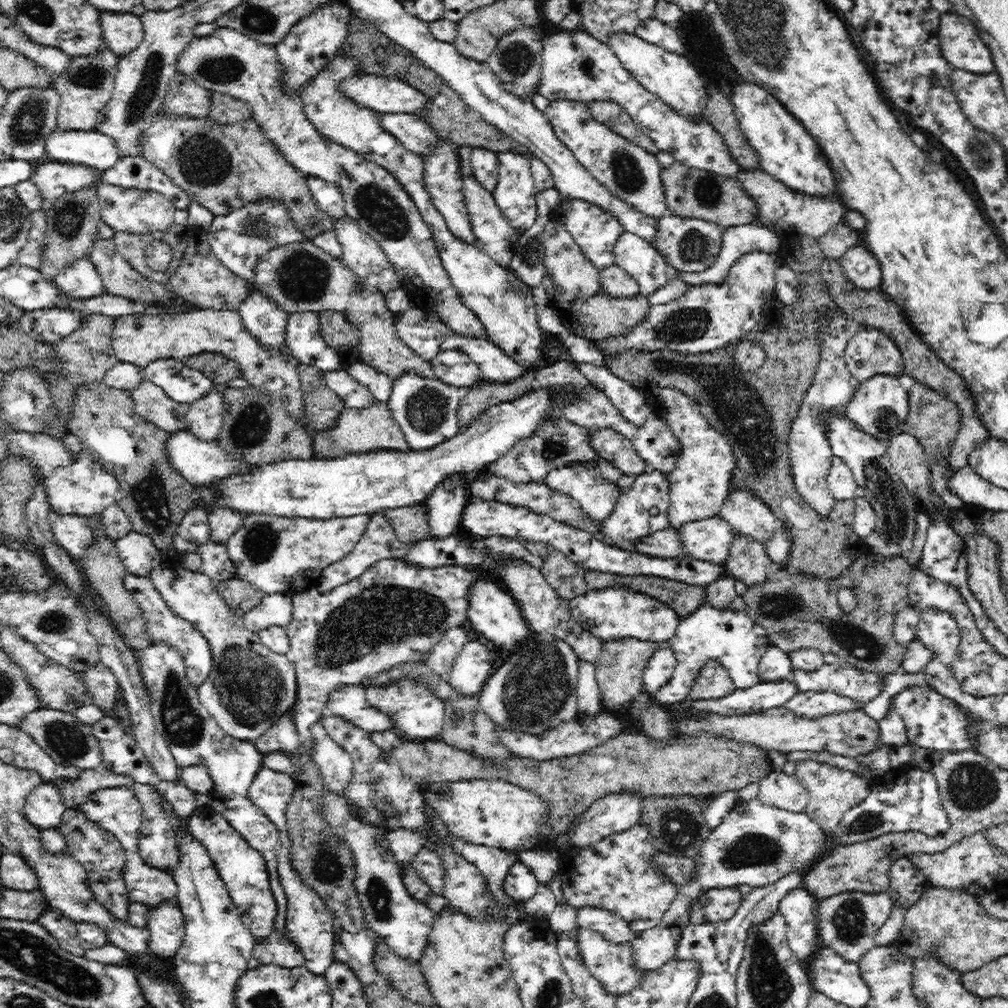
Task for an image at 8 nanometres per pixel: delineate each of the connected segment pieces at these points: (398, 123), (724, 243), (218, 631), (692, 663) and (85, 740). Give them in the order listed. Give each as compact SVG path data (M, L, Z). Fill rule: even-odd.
M397 112L379 113L379 123L395 136L410 152L424 154L437 140L437 134L421 116Z
M752 222L735 227L726 227L720 238L720 250L716 256L716 262L702 272L679 271L679 278L686 284L705 285L721 284L726 278L729 268L746 253L759 250L764 253L779 250L781 237L776 231L764 227L764 225Z
M182 566L175 569L168 567L154 567L149 574L156 590L163 596L172 612L180 618L189 620L206 638L211 646L213 662L212 670L204 680L197 693L201 704L211 712L214 720L228 735L238 740L253 741L270 731L283 715L290 714L298 702L299 685L296 676L295 663L285 653L275 653L264 646L259 634L248 630L242 622L242 616L256 608L266 595L252 584L240 580L238 577L219 580L217 583L202 572L194 572Z
M708 603L700 604L692 614L681 617L675 639L670 640L677 660L676 666L672 678L655 692L655 699L661 705L688 699L699 672L711 662L720 663L728 669L737 689L750 688L760 683L760 660L772 645L766 629L744 611L717 609L710 607Z
M38 709L29 712L21 722L21 729L30 735L46 754L62 766L77 766L83 771L102 768L101 750L92 726L82 724L73 713L61 710Z

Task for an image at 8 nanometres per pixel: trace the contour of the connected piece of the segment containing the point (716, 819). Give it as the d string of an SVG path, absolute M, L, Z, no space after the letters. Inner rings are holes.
M726 791L703 799L692 795L645 797L641 804L639 824L648 829L657 851L672 856L695 857L699 854L705 833L715 829L724 820L737 802L736 797L737 791Z

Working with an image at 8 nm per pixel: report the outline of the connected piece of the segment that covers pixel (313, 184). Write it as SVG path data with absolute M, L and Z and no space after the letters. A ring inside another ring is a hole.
M309 176L307 183L320 211L328 213L334 219L347 215L344 195L338 185L315 176Z

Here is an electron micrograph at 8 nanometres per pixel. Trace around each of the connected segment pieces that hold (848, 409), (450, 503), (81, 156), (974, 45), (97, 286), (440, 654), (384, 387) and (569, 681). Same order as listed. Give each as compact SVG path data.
M876 375L872 379L860 382L854 397L845 407L846 418L860 428L861 432L885 442L903 434L904 424L908 419L909 397L899 378L892 375Z
M467 473L449 474L424 501L430 536L434 539L457 534L462 526L460 520L472 498L468 484L471 477L472 474Z
M53 130L45 137L45 154L60 163L87 165L98 170L120 161L113 138L96 130Z
M941 14L938 39L943 57L954 68L980 74L995 72L993 58L968 18Z
M90 256L73 261L61 269L52 281L61 295L72 300L88 300L106 293L103 277Z
M469 626L449 628L442 636L442 640L434 646L428 658L422 660L426 667L430 667L436 675L442 679L446 678L446 673L453 664L453 659L457 653L461 652L464 644L472 637Z
M361 361L352 364L347 372L348 375L353 376L359 384L362 384L370 392L374 402L378 404L387 403L392 392L393 382L393 379L388 375L375 370L372 366L368 366Z
M531 631L527 641L488 677L478 694L482 710L496 725L527 733L542 733L564 721L580 716L577 680L579 656L572 646L552 634Z

